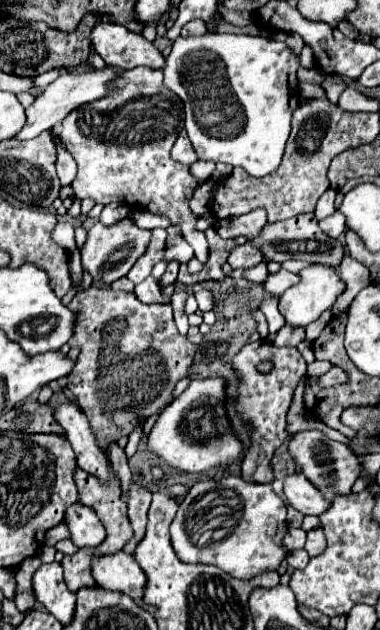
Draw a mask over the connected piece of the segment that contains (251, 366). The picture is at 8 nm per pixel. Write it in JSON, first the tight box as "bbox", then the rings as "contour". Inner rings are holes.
{"bbox":[233,340,305,484],"contour":[[[265,340],[249,342],[241,348],[241,352],[233,358],[233,368],[241,376],[241,386],[239,386],[239,404],[237,410],[241,416],[251,424],[253,428],[253,438],[251,438],[251,448],[247,450],[243,464],[241,464],[241,478],[257,484],[271,484],[275,480],[271,458],[277,446],[281,446],[287,438],[287,412],[293,404],[293,392],[301,378],[305,376],[305,358],[297,348],[277,348]],[[269,360],[273,362],[273,368],[269,372],[259,372],[257,364]]]}

